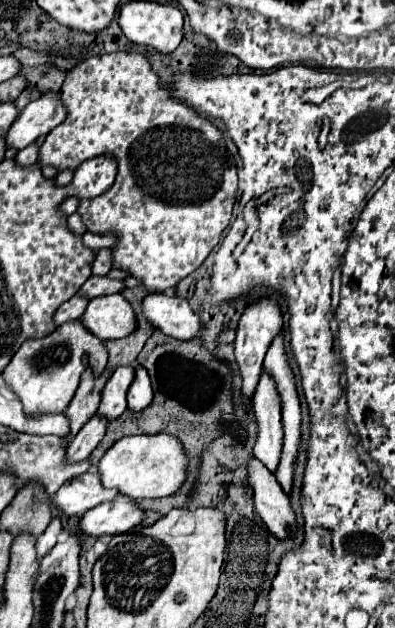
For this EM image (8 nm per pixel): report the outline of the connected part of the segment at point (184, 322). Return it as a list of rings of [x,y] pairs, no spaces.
[[[147,294],[141,300],[141,310],[153,328],[179,340],[195,338],[203,326],[201,318],[191,310],[189,302],[179,296]]]

